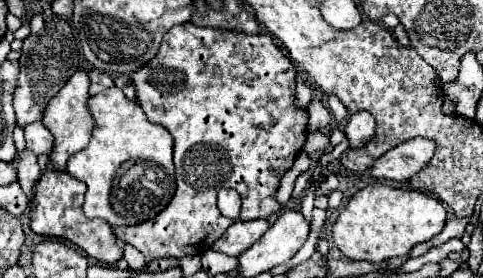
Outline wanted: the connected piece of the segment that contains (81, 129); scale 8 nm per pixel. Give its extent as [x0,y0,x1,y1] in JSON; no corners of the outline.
[42,70,94,170]

